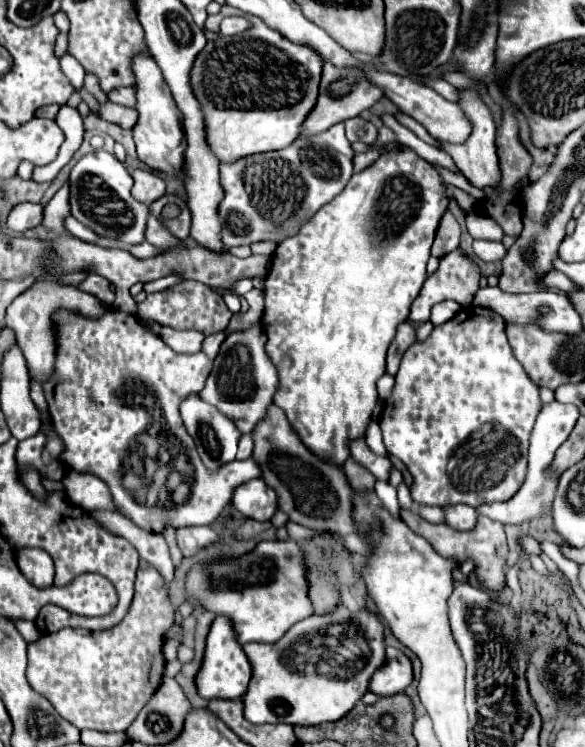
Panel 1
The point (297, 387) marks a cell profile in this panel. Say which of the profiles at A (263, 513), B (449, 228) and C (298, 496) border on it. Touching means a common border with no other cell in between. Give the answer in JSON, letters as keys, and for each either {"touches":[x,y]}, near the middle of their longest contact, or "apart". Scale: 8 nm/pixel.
{"A":"apart","B":{"touches":[435,232]},"C":{"touches":[301,440]}}

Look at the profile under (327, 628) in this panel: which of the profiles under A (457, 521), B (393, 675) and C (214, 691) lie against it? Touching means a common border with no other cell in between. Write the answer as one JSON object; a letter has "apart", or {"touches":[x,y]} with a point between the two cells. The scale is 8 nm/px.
{"A":"apart","B":{"touches":[377,668]},"C":{"touches":[251,670]}}

